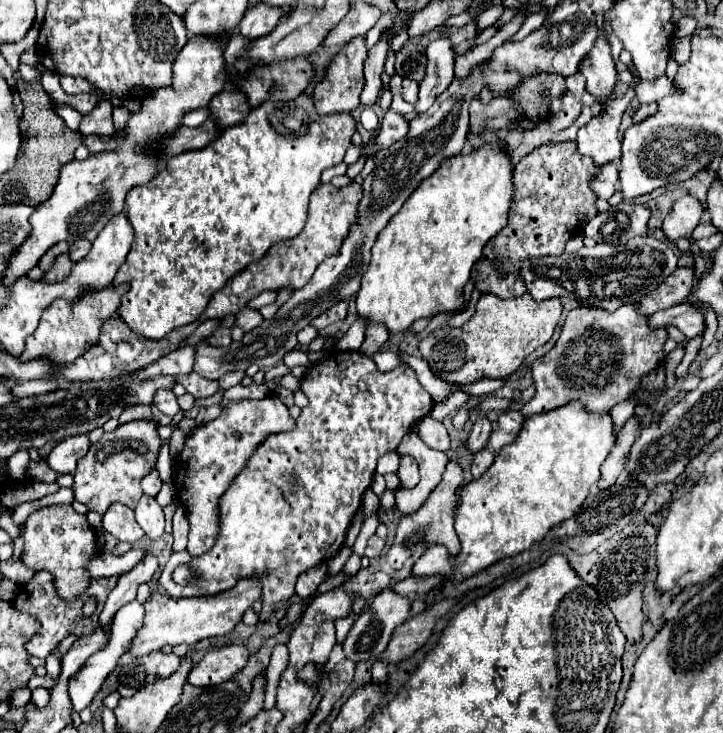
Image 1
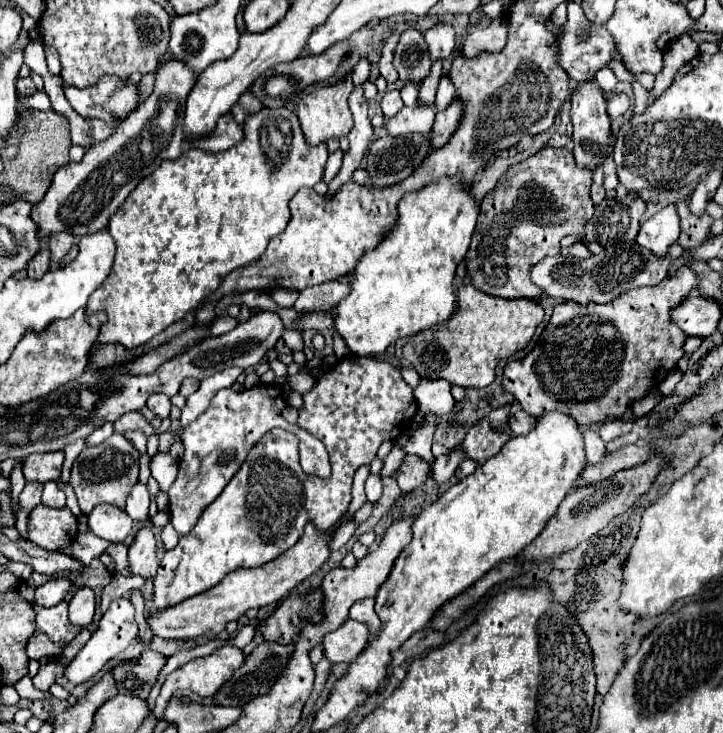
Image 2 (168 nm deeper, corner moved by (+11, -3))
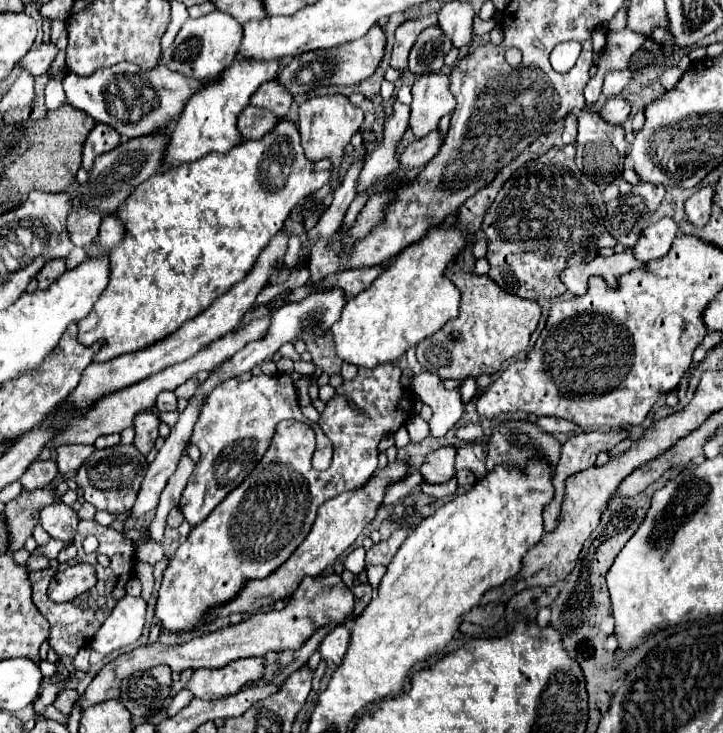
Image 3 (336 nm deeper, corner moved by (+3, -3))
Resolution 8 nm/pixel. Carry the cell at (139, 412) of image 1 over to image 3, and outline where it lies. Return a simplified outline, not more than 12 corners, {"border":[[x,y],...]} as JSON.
{"border":[[139,413],[133,445],[147,455],[159,437],[159,417]]}

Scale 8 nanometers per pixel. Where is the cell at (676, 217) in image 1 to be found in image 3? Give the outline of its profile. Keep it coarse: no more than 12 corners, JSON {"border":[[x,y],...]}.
{"border":[[663,217],[639,235],[631,251],[643,263],[661,259],[679,231]]}

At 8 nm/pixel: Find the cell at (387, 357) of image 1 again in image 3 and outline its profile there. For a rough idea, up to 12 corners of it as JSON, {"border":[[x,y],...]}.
{"border":[[435,373],[413,377],[413,393],[433,409],[431,435],[445,435],[463,415],[459,389]]}

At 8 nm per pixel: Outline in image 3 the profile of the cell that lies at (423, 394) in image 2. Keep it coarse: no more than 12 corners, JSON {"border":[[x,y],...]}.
{"border":[[473,377],[461,385],[461,399],[469,403],[477,393],[477,381]]}

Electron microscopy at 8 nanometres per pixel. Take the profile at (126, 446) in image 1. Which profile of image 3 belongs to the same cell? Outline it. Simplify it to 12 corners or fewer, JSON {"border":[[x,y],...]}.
{"border":[[133,445],[95,449],[75,481],[95,509],[133,509],[147,461]]}

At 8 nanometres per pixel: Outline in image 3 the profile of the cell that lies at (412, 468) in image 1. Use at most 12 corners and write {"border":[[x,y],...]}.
{"border":[[457,447],[429,453],[421,465],[427,483],[455,477]]}

